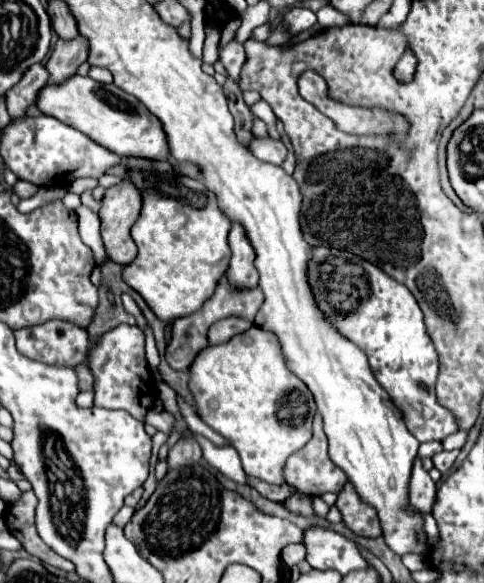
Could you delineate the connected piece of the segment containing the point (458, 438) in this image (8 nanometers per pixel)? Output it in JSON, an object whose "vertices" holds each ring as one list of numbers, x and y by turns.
{"vertices":[[457,431,457,433,453,433,451,437,445,437,443,447,445,447,445,451,461,449,461,447,465,445,465,441,467,441,467,431]]}

